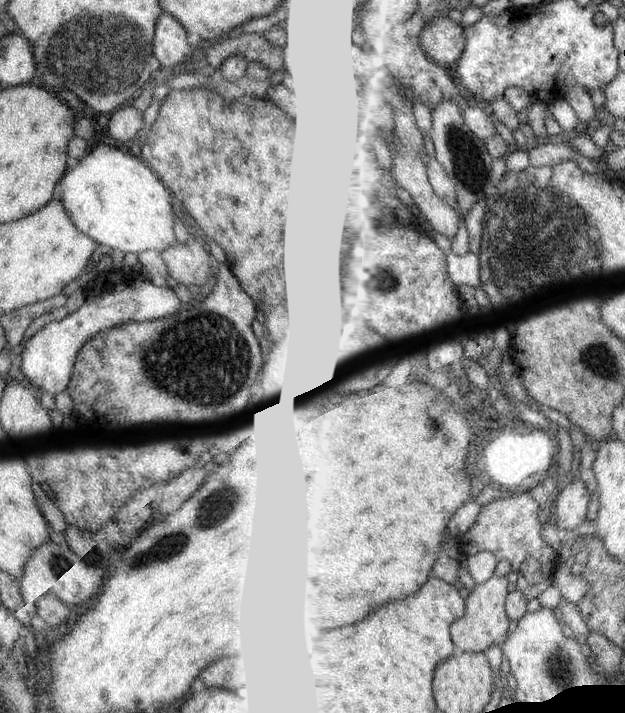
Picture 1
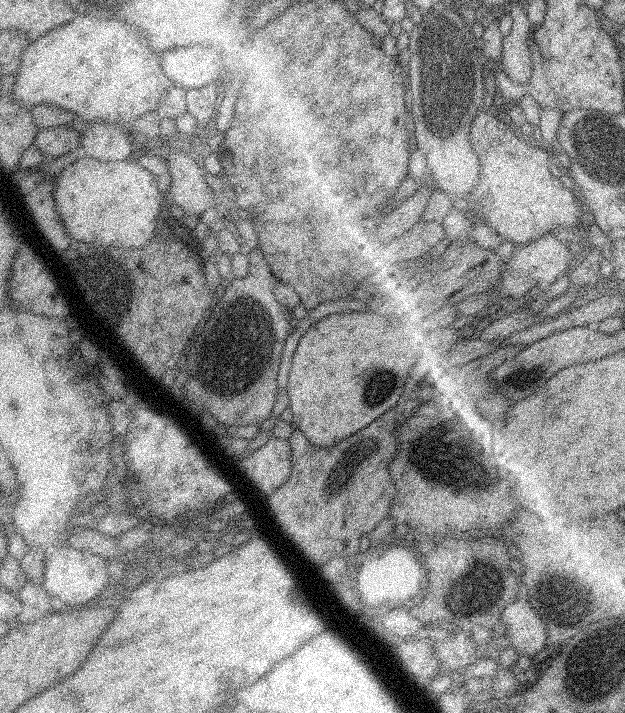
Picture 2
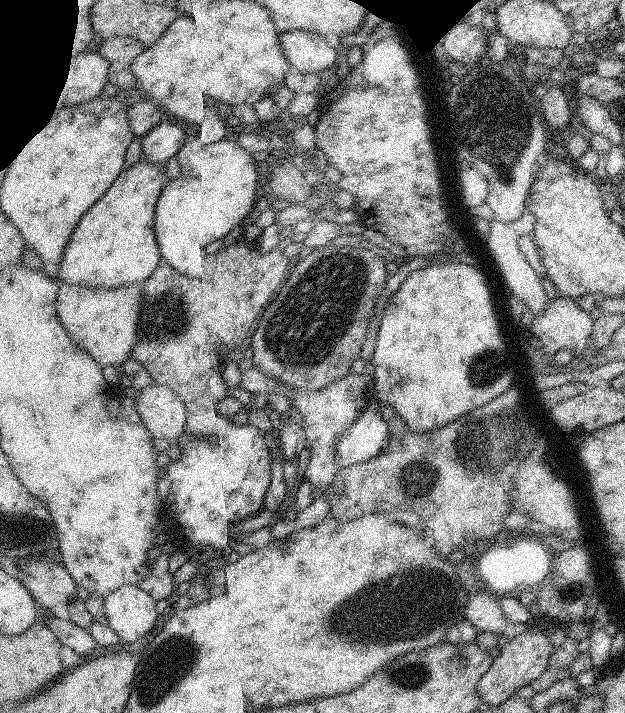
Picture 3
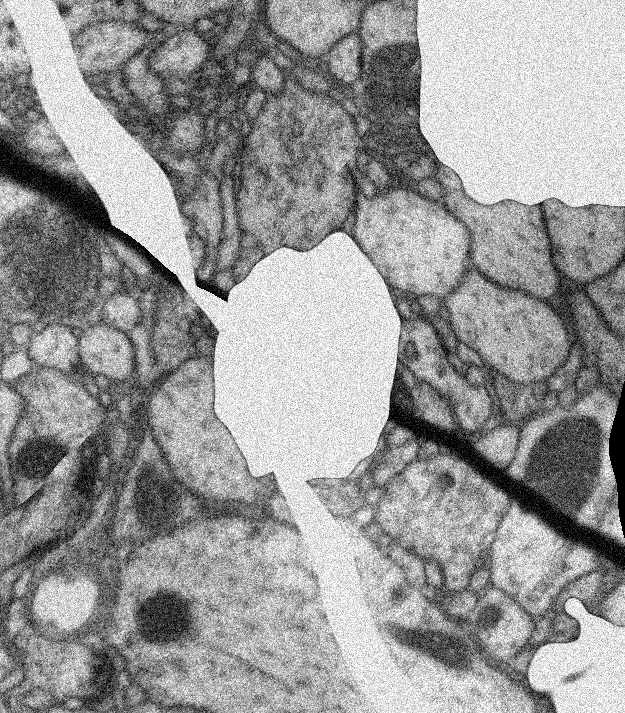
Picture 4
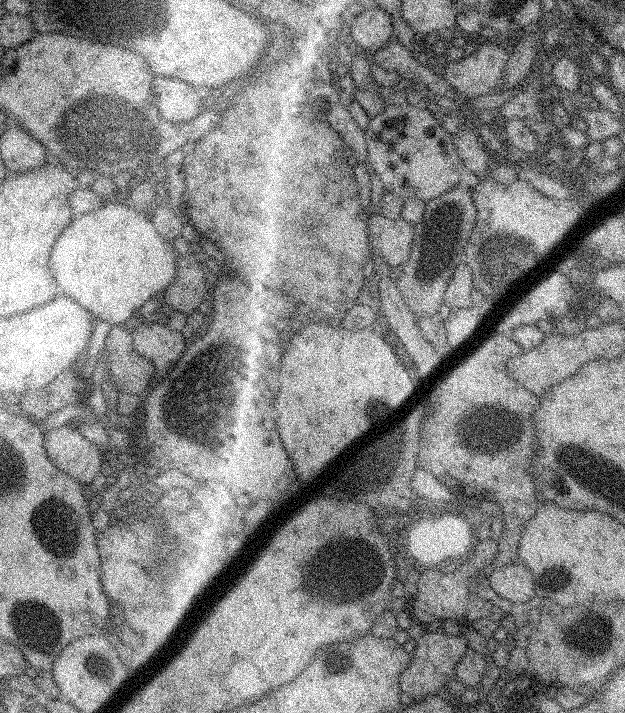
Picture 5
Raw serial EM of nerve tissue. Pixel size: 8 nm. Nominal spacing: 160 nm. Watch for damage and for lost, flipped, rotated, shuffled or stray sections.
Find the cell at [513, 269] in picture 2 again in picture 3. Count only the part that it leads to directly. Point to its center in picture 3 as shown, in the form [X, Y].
[562, 327]

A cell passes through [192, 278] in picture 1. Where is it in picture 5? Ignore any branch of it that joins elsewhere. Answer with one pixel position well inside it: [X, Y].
[191, 284]

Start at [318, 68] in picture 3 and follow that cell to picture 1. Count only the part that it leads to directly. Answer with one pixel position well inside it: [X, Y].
[171, 44]

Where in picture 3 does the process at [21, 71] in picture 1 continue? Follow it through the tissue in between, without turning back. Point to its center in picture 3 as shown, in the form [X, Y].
[162, 144]

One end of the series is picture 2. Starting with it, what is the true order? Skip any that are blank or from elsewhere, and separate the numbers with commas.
2, 3, 5, 4, 1

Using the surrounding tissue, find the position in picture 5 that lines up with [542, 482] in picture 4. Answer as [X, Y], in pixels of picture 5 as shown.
[11, 482]

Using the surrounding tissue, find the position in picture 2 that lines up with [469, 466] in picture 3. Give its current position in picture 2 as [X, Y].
[368, 469]

